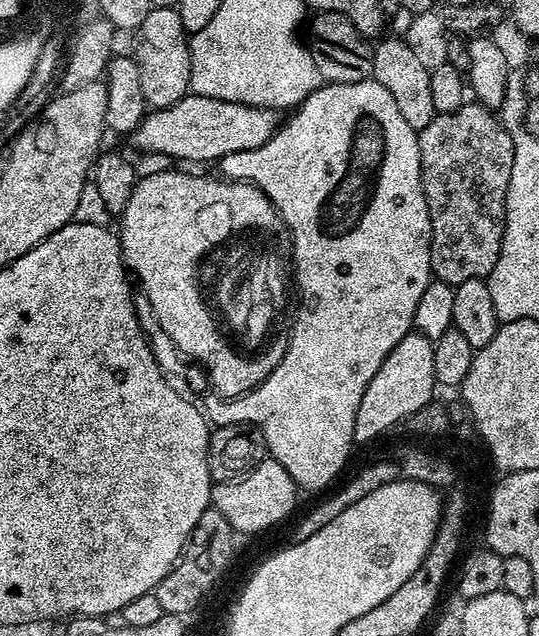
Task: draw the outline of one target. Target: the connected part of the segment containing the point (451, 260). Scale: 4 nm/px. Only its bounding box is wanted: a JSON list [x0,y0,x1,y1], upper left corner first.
[418,103,513,286]

